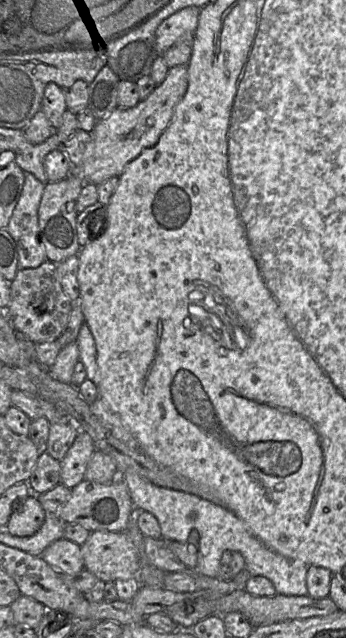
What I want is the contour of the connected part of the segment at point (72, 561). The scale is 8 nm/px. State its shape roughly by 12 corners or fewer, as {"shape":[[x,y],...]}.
{"shape":[[63,537],[41,558],[75,576],[84,569],[80,545]]}

